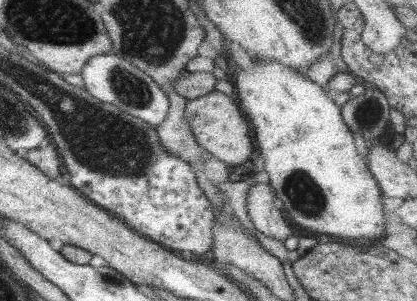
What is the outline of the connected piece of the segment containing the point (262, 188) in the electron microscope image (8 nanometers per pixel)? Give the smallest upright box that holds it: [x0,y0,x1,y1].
[246,183,292,243]

